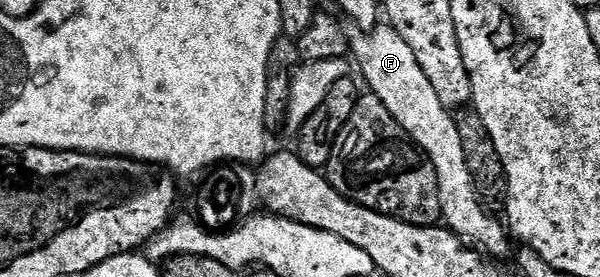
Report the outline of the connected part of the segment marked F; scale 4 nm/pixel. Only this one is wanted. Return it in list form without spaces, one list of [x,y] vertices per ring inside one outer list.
[[[389,24],[377,25],[375,30],[359,31],[351,41],[351,53],[359,59],[360,70],[368,84],[367,89],[375,94],[382,104],[398,120],[398,124],[412,141],[427,154],[438,172],[438,196],[443,225],[464,239],[469,247],[492,260],[504,260],[508,254],[510,234],[505,223],[488,214],[489,207],[482,201],[476,181],[472,177],[468,158],[463,152],[463,140],[459,136],[457,119],[453,111],[444,106],[427,79],[426,72],[418,62],[413,49]]]

